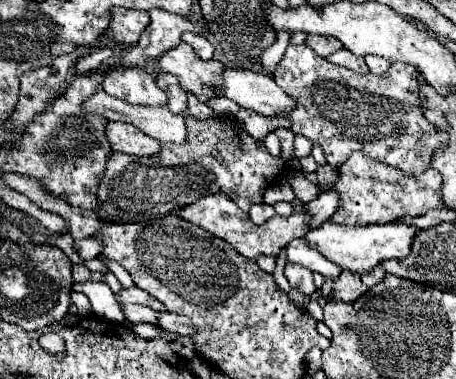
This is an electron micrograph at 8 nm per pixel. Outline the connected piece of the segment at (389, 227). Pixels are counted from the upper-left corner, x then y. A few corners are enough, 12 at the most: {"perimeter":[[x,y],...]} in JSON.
{"perimeter":[[399,222],[341,226],[305,234],[327,260],[369,272],[405,258],[417,230]]}

